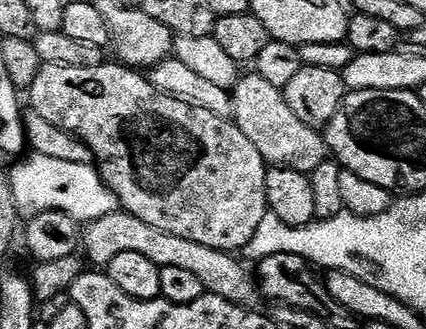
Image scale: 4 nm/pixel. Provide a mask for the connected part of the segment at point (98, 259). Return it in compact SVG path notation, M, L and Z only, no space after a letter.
M124 211L103 215L103 219L95 219L84 226L83 257L90 266L107 267L111 259L115 259L115 255L123 255L123 251L139 251L139 255L147 255L147 259L151 259L151 263L161 269L179 267L182 271L191 271L191 275L195 275L195 279L203 283L206 293L219 295L239 307L254 311L262 308L260 305L263 305L263 298L258 291L254 274L250 270L248 273L232 253L203 247L203 243L159 231L159 227L151 227L151 223L143 223L143 219Z

